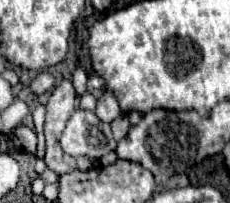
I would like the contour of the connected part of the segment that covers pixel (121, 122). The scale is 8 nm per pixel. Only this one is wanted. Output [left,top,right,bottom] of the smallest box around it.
[112,114,130,140]

